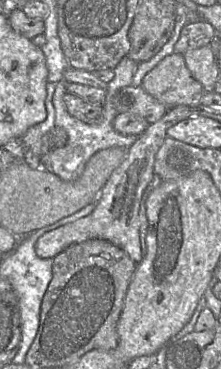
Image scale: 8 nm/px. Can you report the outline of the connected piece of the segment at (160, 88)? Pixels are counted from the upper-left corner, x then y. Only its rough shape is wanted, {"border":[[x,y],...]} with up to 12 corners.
{"border":[[183,55],[166,56],[141,87],[168,109],[198,106],[205,93]]}

